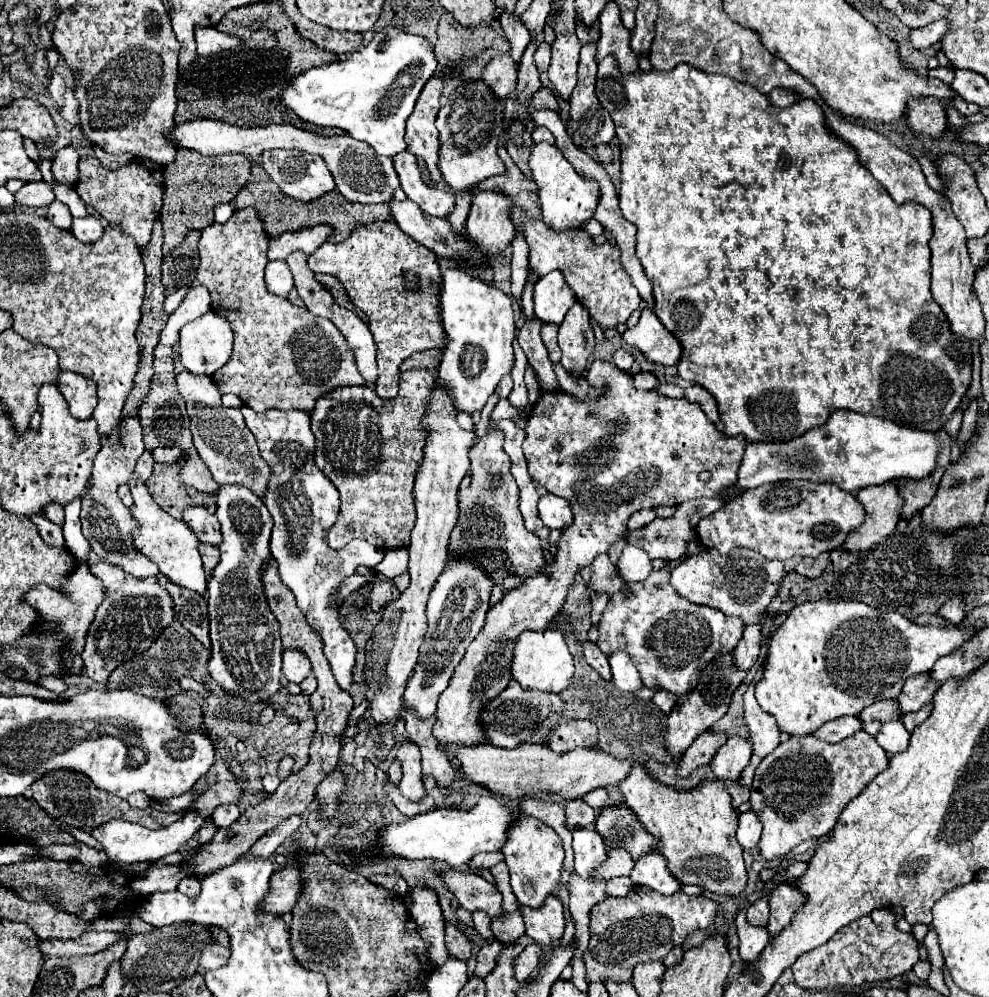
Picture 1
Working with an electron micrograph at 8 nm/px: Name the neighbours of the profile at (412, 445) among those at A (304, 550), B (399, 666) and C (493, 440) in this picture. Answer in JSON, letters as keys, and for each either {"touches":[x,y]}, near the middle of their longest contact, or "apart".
{"A":{"touches":[339,498]},"B":{"touches":[420,463]},"C":"apart"}

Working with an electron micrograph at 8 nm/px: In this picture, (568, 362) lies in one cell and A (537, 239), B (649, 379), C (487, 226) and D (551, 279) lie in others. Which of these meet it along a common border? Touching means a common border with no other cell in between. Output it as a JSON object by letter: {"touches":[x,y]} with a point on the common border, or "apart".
{"A":{"touches":[585,307]},"B":"apart","C":"apart","D":{"touches":[567,312]}}

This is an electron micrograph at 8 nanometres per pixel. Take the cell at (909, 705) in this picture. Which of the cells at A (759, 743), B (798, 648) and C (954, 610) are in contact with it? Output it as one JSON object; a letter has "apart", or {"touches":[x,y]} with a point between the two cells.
{"A":"apart","B":{"touches":[910,678]},"C":"apart"}

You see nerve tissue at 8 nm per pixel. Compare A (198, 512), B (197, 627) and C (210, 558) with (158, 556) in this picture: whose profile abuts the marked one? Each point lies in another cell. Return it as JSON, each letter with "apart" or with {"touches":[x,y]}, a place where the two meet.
{"A":{"touches":[192,530]},"B":{"touches":[185,587]},"C":{"touches":[202,561]}}

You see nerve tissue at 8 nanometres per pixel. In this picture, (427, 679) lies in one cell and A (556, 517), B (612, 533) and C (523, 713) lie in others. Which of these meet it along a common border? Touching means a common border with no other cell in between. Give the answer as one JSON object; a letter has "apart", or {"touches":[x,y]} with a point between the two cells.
{"A":"apart","B":{"touches":[459,661]},"C":"apart"}

